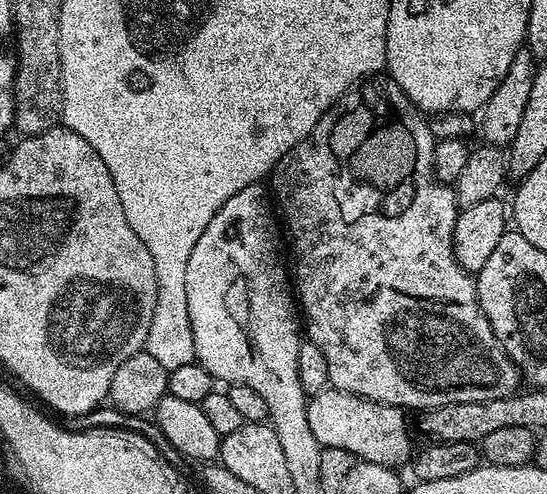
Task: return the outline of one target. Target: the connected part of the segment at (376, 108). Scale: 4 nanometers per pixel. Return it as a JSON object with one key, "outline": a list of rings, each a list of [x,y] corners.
{"outline":[[[377,74],[361,80],[359,84],[349,88],[342,98],[338,98],[338,102],[330,106],[330,110],[326,110],[322,118],[318,118],[318,126],[314,126],[314,130],[310,130],[310,134],[306,134],[306,138],[302,138],[298,146],[291,148],[270,173],[270,192],[278,205],[287,239],[288,236],[292,239],[290,260],[294,265],[294,292],[298,297],[298,308],[306,325],[307,339],[314,346],[318,346],[318,350],[322,350],[326,358],[329,385],[360,396],[364,400],[373,400],[405,410],[427,410],[458,402],[485,404],[494,398],[517,395],[521,387],[519,384],[522,384],[519,368],[506,354],[500,339],[492,333],[488,315],[480,309],[475,275],[467,272],[456,259],[456,249],[452,242],[452,231],[458,215],[456,189],[436,179],[436,142],[428,120],[413,104],[412,99],[392,81],[391,76]]]}

